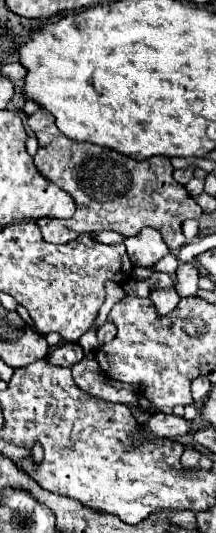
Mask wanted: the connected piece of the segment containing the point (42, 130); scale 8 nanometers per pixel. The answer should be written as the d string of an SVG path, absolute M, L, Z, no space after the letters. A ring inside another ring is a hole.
M44 108L28 116L28 126L38 138L38 152L34 156L38 172L46 180L66 190L76 202L76 212L72 218L38 220L46 242L66 244L86 230L114 230L122 236L134 236L142 228L150 226L162 234L170 250L178 250L186 244L180 224L186 218L196 216L200 206L192 200L184 186L172 180L168 170L170 160L166 156L154 156L150 160L136 162L110 148L94 146L88 142L74 142L56 128L54 116Z

